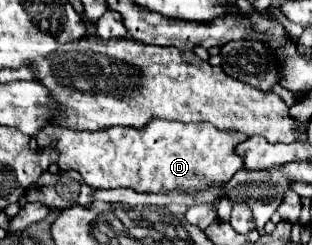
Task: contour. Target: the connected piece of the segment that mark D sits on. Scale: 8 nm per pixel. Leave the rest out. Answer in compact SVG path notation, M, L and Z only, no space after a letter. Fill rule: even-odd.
M153 118L143 128L113 126L97 132L47 126L43 138L37 136L37 140L45 144L55 142L59 166L77 170L91 188L133 188L137 192L163 192L173 188L203 190L213 182L229 182L233 174L243 168L243 158L239 158L235 146L245 138L245 134L231 130L215 130L211 122L183 124L159 118Z

